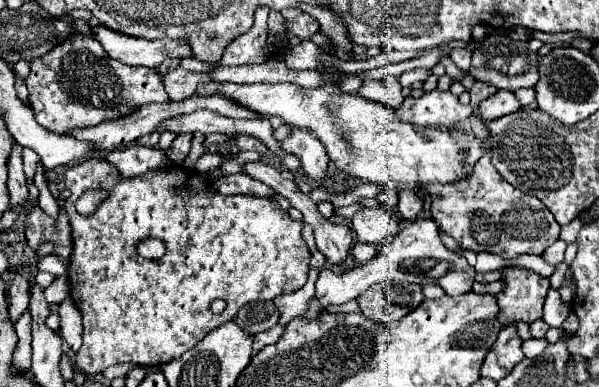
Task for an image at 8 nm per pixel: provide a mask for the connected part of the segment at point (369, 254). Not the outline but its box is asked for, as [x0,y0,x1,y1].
[352,244,376,262]

